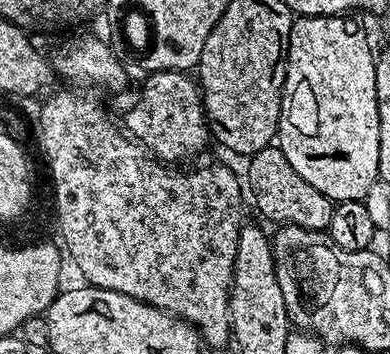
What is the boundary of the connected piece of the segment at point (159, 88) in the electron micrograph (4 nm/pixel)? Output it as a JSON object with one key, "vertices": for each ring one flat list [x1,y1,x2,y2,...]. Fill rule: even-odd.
{"vertices":[[152,72,146,77,139,97,131,104,127,112,125,128,138,143,148,152,154,154,163,162,179,162,175,160,191,160,203,147,209,144,209,129,207,115,203,112,203,97,199,85,194,79,190,80,187,72]]}

